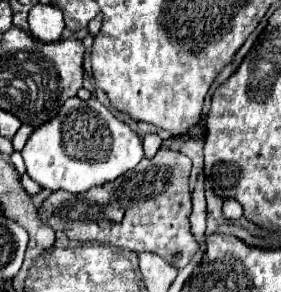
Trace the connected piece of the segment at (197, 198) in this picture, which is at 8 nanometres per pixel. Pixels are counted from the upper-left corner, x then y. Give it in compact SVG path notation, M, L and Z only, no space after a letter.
M200 174L198 177L196 188L192 192L192 216L190 216L190 224L194 230L196 240L200 242L204 238L204 230L206 230L206 199L205 199L205 175Z

